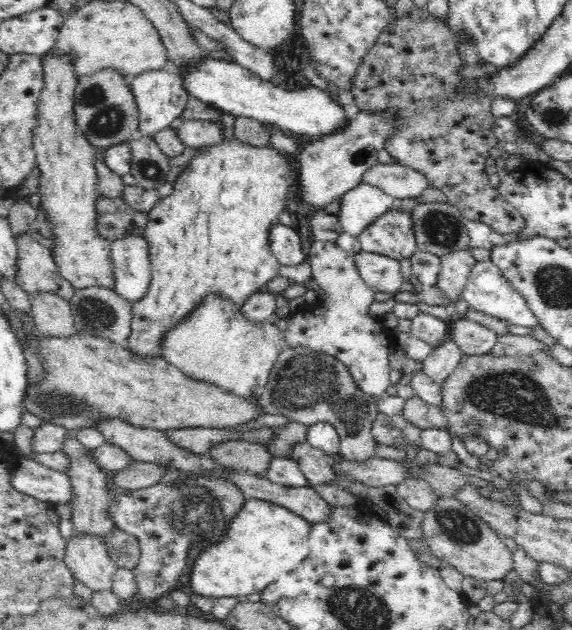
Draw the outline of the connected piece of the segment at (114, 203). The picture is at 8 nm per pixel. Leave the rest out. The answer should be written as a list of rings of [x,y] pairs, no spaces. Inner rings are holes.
[[[99,197],[97,201],[97,219],[99,219],[99,235],[111,243],[127,237],[127,229],[133,227],[135,209],[123,199],[107,199]]]

